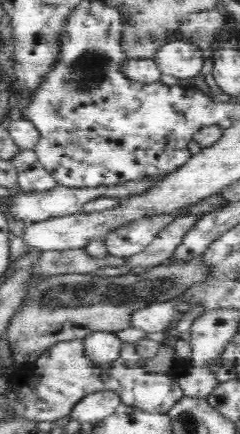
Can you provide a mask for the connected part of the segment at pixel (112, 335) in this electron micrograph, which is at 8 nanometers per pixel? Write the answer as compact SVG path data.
M94 330L94 333L89 333L82 339L85 356L89 357L92 363L103 367L120 359L122 343L116 332L108 330Z

